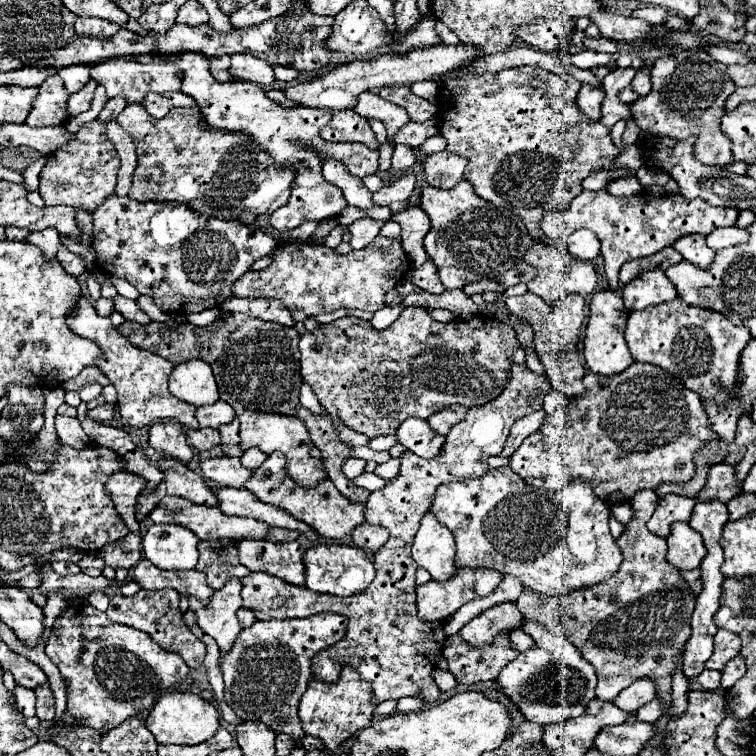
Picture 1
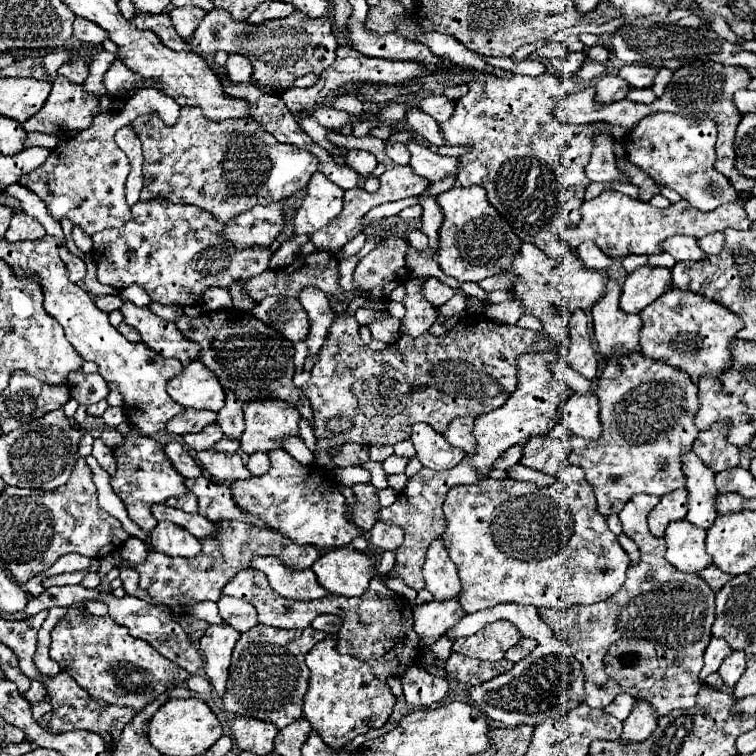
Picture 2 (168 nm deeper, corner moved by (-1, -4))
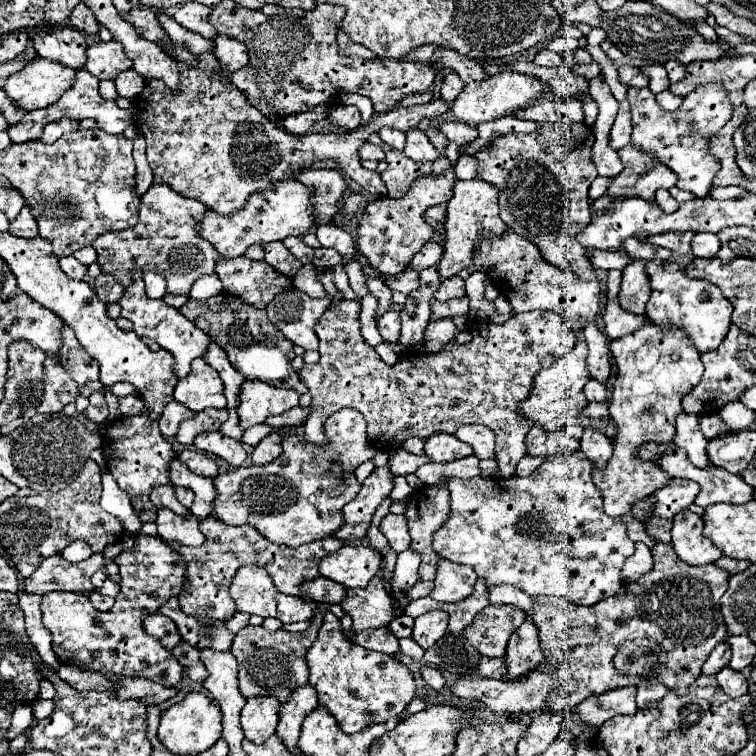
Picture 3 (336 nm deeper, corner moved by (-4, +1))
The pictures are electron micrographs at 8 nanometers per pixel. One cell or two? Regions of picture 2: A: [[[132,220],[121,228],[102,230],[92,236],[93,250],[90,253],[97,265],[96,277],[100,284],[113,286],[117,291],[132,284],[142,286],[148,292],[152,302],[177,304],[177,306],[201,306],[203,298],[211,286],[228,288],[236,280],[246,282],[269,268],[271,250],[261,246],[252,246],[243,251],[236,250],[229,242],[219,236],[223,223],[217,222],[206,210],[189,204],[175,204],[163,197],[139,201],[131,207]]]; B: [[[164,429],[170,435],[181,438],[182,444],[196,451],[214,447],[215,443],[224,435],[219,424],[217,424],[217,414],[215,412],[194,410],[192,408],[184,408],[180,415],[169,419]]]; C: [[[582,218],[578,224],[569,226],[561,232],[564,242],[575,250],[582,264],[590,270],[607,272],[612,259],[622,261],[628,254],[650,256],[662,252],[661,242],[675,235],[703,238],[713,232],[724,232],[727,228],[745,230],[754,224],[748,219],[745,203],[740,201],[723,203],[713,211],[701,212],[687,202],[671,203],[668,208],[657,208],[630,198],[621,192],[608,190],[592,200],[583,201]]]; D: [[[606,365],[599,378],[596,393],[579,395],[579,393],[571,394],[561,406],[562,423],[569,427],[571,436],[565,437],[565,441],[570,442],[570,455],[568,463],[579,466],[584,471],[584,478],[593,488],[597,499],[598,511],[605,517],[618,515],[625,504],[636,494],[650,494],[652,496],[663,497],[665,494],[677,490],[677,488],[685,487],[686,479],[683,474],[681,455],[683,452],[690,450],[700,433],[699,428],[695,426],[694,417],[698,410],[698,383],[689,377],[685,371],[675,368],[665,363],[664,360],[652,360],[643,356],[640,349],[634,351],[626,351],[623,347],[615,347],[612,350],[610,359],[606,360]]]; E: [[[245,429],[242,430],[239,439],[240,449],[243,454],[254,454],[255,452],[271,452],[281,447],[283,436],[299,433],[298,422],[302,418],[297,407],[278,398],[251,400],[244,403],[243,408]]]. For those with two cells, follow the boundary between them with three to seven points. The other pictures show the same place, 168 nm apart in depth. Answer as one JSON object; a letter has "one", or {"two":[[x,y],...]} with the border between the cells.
{"A":"one","B":{"two":[[216,421],[207,424],[200,431],[186,433],[181,438]]},"C":{"two":[[575,250],[583,241],[591,240],[611,259]]},"D":{"two":[[596,393],[598,418],[602,427],[600,437],[589,440],[572,435]]},"E":"one"}

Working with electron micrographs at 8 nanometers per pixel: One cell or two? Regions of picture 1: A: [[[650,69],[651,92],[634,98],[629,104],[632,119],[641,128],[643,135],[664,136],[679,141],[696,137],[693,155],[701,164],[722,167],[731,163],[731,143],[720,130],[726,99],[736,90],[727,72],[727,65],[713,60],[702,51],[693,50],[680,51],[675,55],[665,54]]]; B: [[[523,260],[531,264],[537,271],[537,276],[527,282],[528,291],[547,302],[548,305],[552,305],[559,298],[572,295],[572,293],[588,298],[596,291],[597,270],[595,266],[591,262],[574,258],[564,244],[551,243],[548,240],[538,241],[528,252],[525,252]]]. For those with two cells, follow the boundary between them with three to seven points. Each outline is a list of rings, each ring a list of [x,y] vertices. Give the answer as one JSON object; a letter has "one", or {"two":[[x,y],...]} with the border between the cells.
{"A":"one","B":"one"}

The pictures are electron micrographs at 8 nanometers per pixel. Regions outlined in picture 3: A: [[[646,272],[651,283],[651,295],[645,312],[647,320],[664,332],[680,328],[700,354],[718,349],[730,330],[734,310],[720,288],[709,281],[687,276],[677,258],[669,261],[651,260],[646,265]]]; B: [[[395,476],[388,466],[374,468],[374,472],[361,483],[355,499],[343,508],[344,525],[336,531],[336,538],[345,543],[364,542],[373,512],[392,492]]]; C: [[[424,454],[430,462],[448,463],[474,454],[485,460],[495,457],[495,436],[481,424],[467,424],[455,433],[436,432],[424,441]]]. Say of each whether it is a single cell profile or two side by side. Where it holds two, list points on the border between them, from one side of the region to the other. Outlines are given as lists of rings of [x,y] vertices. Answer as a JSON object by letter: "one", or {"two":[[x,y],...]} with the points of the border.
{"A":"one","B":"one","C":{"two":[[452,434],[465,442],[473,453]]}}

